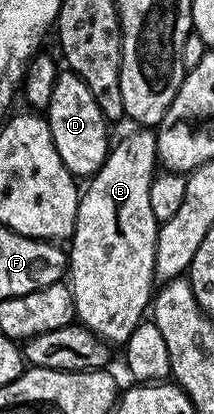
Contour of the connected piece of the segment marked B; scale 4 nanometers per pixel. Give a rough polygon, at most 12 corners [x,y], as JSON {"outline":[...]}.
{"outline":[[131,130],[82,188],[75,318],[126,344],[152,302],[156,132]]}

